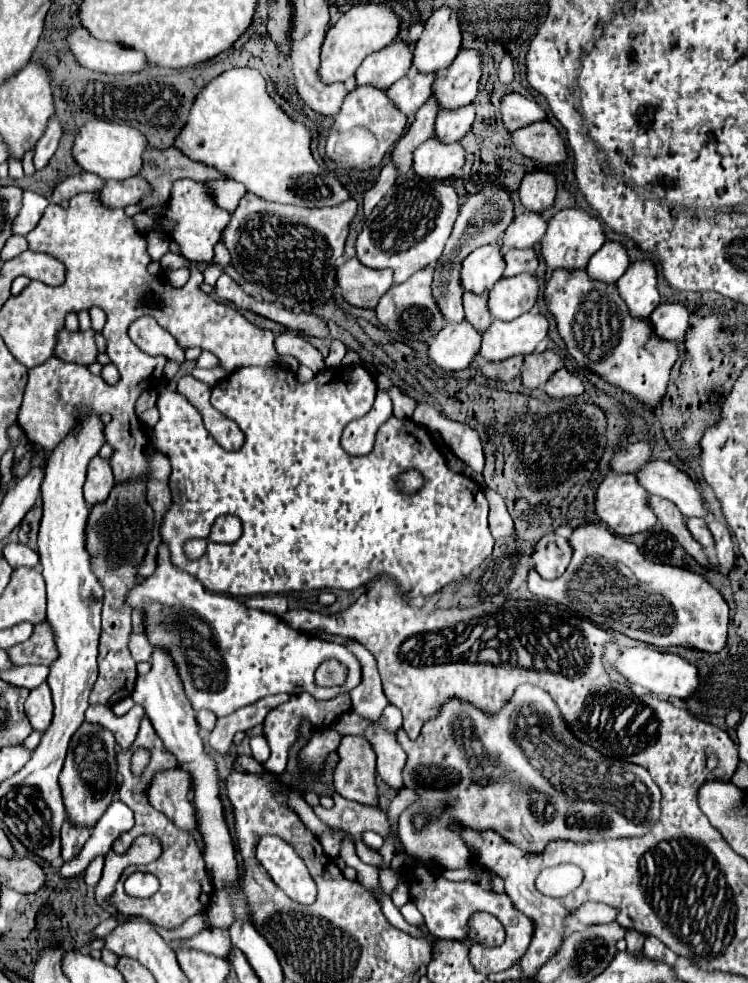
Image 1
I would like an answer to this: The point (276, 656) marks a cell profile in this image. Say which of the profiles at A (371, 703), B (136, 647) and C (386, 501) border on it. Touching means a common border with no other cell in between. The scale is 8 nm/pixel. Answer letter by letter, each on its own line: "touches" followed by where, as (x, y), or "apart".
A: touches (360, 667)
B: touches (148, 640)
C: touches (194, 575)

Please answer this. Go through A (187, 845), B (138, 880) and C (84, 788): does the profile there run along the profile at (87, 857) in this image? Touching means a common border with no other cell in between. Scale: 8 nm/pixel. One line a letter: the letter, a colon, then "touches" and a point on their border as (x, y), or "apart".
A: touches (133, 818)
B: apart
C: touches (104, 812)

